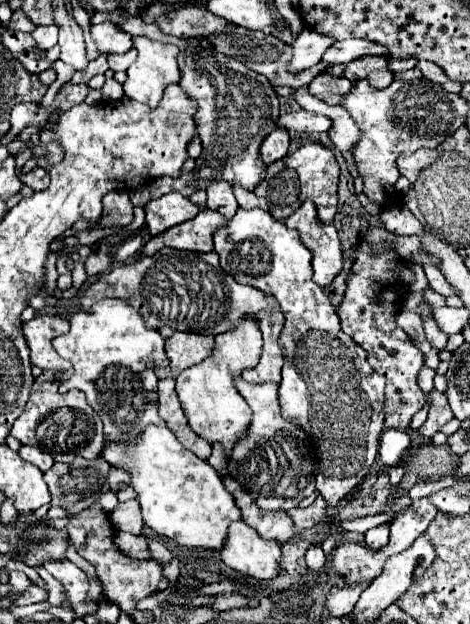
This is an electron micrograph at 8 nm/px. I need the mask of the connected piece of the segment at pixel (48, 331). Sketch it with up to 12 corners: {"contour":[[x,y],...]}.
{"contour":[[39,312],[25,322],[23,336],[31,364],[43,370],[69,370],[71,362],[51,346],[69,322]]}

